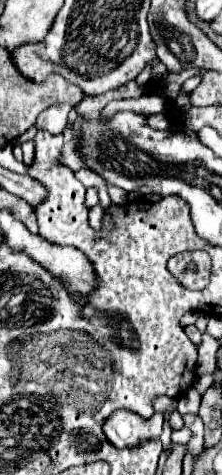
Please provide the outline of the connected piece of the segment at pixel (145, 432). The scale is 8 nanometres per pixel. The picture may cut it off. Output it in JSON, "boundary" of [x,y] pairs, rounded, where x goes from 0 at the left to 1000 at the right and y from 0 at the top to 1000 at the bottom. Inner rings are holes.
{"boundary":[[[541,861],[532,869],[505,869],[477,882],[468,912],[505,937],[550,945],[550,941],[613,941],[658,928],[712,924],[734,895],[739,874],[721,867],[698,867],[676,882],[649,882],[595,865]],[[685,916],[703,916],[703,920],[685,920]]]}

